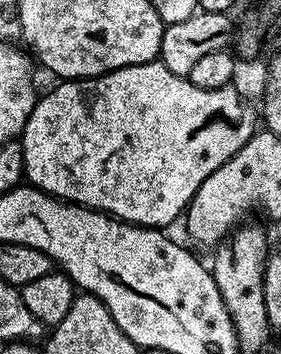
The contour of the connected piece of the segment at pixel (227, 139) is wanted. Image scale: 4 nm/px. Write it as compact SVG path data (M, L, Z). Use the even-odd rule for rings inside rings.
M159 59L151 60L145 64L135 64L119 68L113 72L103 72L101 76L89 76L82 80L64 80L57 88L52 88L48 93L37 99L34 110L26 122L24 131L18 139L22 146L22 158L24 159L24 180L31 187L41 188L46 194L57 196L59 200L66 200L69 204L80 204L83 208L92 208L96 212L107 212L108 215L124 221L125 224L139 224L142 228L167 229L167 224L172 224L185 215L188 204L194 198L194 194L257 131L258 120L252 117L250 109L244 105L244 100L235 92L235 87L203 88L194 86L189 80L178 74L172 74Z

